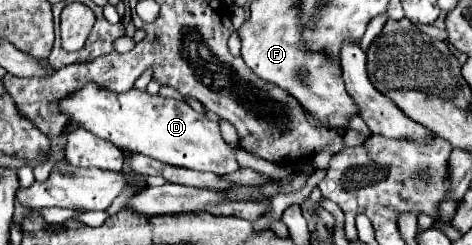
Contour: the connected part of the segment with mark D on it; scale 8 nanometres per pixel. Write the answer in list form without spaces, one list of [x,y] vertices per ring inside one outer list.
[[[86,84],[78,92],[60,100],[60,108],[70,116],[70,122],[80,124],[84,130],[90,130],[118,148],[146,154],[172,166],[214,172],[218,176],[238,170],[236,146],[224,142],[218,122],[194,112],[184,100],[162,98],[160,94],[148,94],[136,88],[124,94],[112,94],[100,86]]]

